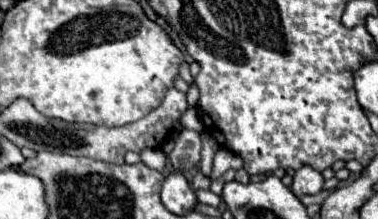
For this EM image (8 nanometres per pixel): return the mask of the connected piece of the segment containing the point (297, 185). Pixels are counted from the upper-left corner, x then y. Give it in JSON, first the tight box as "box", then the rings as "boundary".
{"box":[292,167,324,197],"boundary":[[[302,167],[296,171],[294,175],[294,183],[292,183],[292,193],[296,197],[302,197],[302,195],[314,195],[314,193],[320,193],[322,191],[322,185],[324,185],[324,177],[312,169],[312,167]]]}

